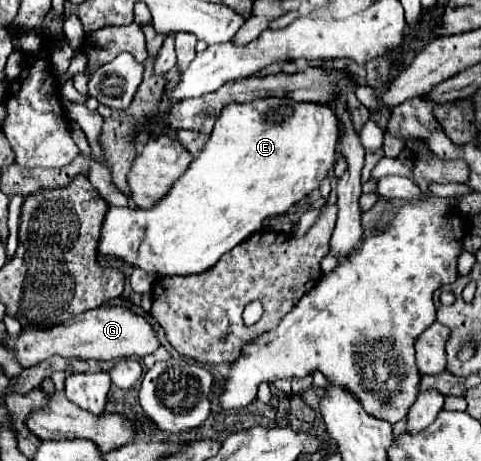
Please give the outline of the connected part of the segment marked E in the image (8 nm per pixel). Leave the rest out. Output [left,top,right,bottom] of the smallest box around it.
[99,99,339,277]

